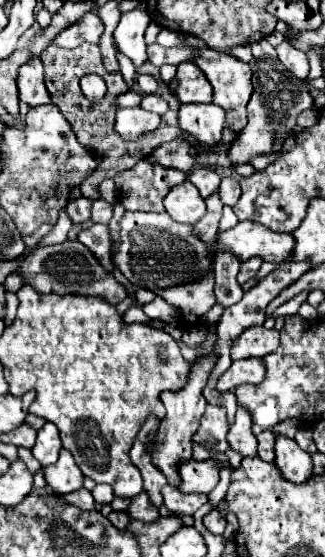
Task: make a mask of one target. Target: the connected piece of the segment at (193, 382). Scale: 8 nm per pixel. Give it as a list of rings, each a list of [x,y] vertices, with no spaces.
[[[212,353],[198,359],[198,363],[192,365],[190,375],[188,375],[188,383],[186,383],[186,387],[182,391],[178,391],[178,393],[164,391],[160,395],[164,407],[166,407],[166,417],[160,423],[160,435],[156,435],[152,465],[166,475],[166,479],[168,479],[168,483],[172,487],[180,485],[180,475],[176,475],[176,463],[192,459],[192,435],[196,433],[196,427],[200,425],[204,407],[206,407],[206,399],[202,397],[202,389],[206,385],[206,379],[208,379],[212,367],[214,367],[214,361],[216,361],[216,357]]]

